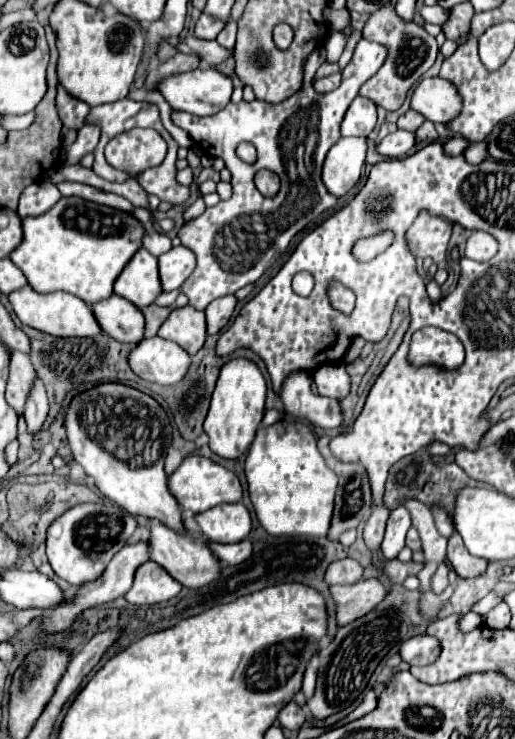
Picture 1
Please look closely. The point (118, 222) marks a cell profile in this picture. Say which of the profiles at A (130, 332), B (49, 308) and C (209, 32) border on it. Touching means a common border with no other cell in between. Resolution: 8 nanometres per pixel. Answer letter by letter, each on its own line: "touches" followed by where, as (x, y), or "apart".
A: touches (102, 299)
B: touches (60, 290)
C: apart

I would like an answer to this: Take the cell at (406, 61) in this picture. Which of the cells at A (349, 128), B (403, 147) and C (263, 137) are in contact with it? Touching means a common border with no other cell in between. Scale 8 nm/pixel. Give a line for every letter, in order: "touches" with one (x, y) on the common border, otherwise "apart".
A: touches (369, 99)
B: apart
C: touches (380, 65)

